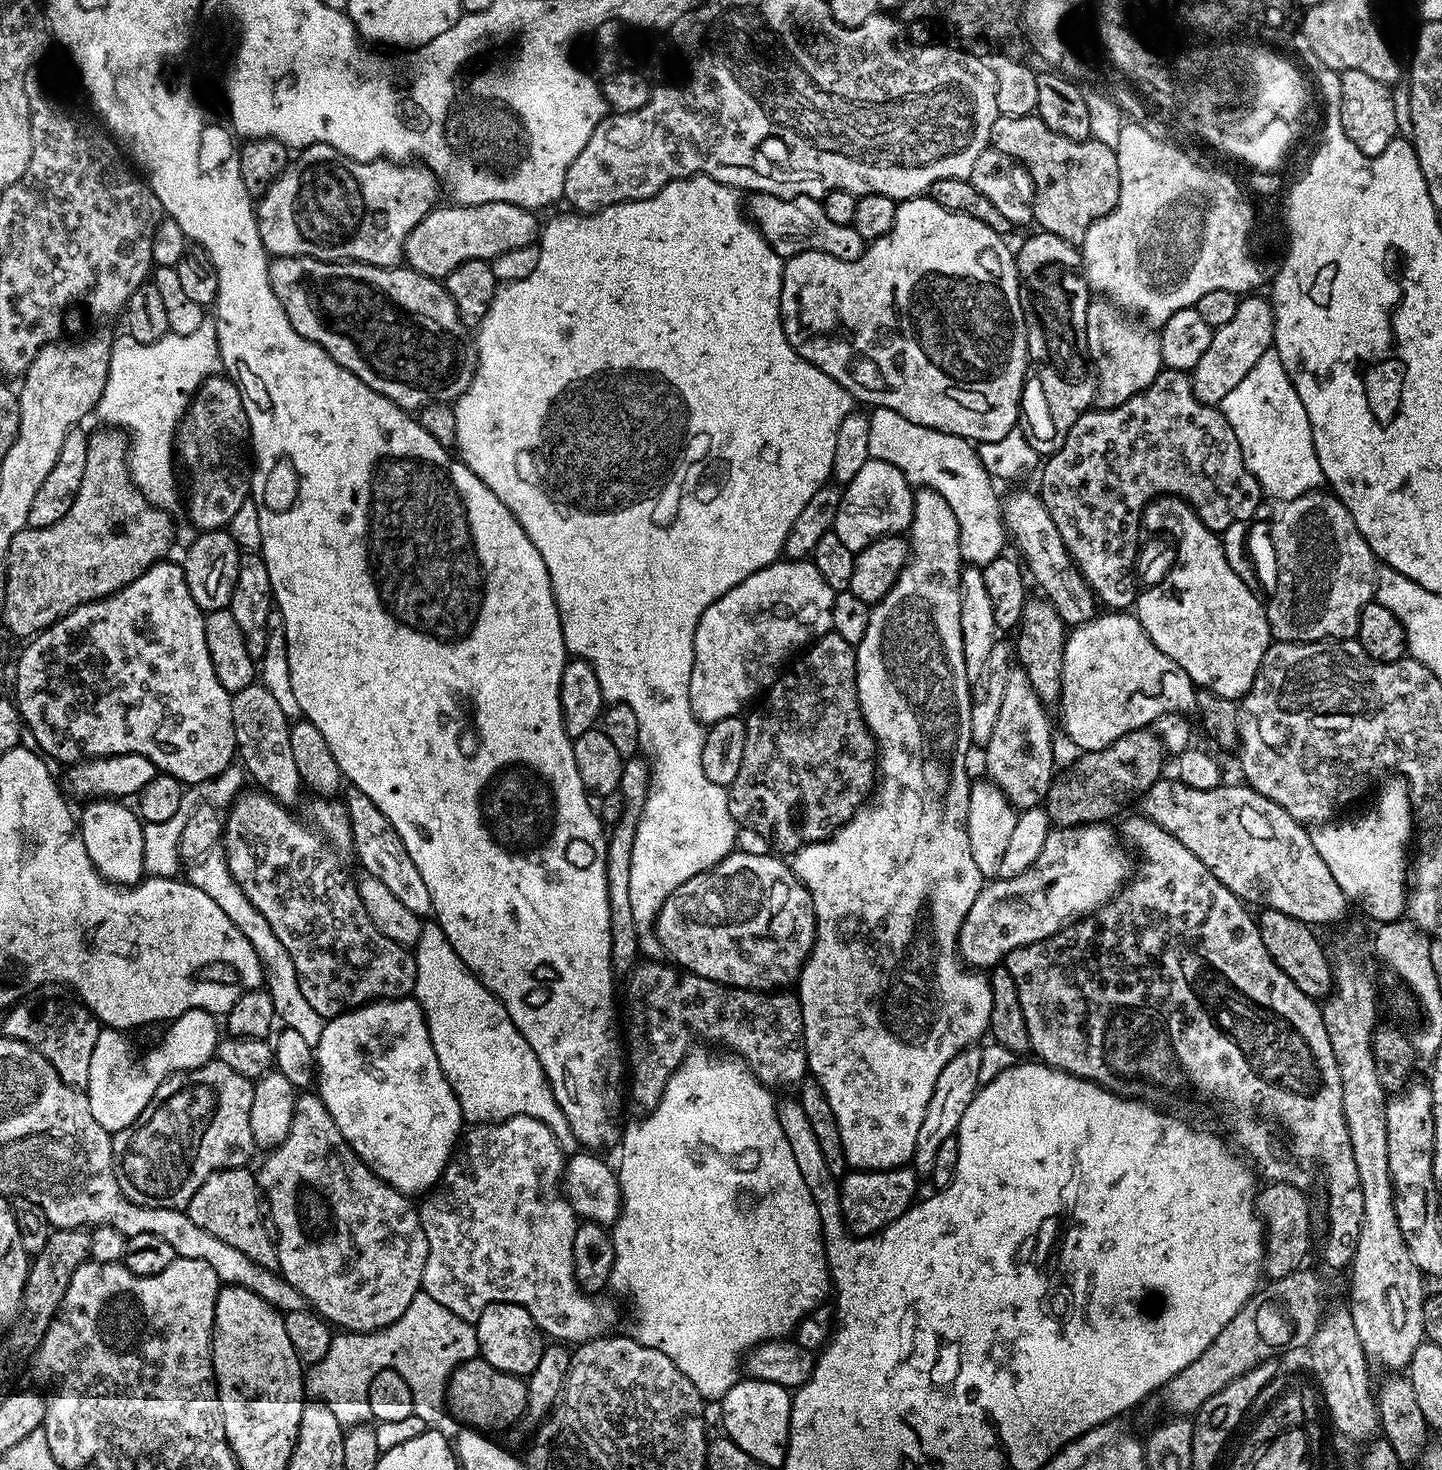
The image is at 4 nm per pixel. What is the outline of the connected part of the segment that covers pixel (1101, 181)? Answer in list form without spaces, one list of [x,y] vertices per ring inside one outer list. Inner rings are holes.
[[[1000,115],[990,126],[991,147],[1002,150],[1015,160],[1021,169],[1028,171],[1028,176],[1032,179],[1030,184],[1030,199],[1032,202],[1032,219],[1043,231],[1050,234],[1058,234],[1066,242],[1080,246],[1086,238],[1086,230],[1094,226],[1098,218],[1110,214],[1118,202],[1120,193],[1120,179],[1118,178],[1118,158],[1115,148],[1103,145],[1091,138],[1086,140],[1071,140],[1062,138],[1062,134],[1054,134],[1046,122],[1038,115],[1023,116],[1022,118],[1010,118]]]

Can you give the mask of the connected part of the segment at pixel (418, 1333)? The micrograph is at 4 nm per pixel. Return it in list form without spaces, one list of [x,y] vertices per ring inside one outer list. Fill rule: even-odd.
[[[421,1291],[414,1294],[414,1302],[410,1302],[406,1314],[390,1326],[376,1332],[337,1331],[322,1362],[307,1369],[306,1392],[325,1404],[345,1429],[353,1428],[355,1424],[372,1420],[368,1395],[374,1374],[393,1368],[406,1378],[406,1386],[414,1394],[415,1419],[420,1419],[425,1429],[433,1428],[452,1438],[458,1424],[448,1411],[448,1383],[456,1367],[477,1359],[479,1350],[475,1323],[458,1318],[458,1314],[446,1310],[446,1306]]]

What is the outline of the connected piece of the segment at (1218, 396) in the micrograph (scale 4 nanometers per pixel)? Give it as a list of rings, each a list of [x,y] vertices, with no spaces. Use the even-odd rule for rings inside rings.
[[[1248,294],[1241,299],[1238,310],[1234,313],[1234,318],[1226,322],[1226,326],[1215,329],[1210,338],[1210,346],[1206,349],[1206,354],[1202,354],[1202,359],[1198,366],[1192,369],[1192,389],[1198,398],[1198,402],[1219,406],[1222,398],[1254,370],[1254,362],[1262,358],[1272,347],[1272,335],[1274,334],[1274,314],[1271,303],[1264,300],[1260,294]]]

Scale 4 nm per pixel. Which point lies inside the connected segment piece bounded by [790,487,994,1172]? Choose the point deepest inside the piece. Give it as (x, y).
(886, 1001)

